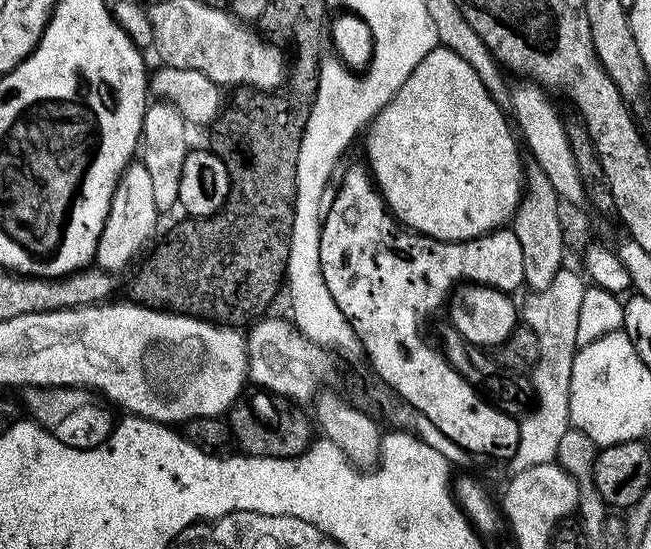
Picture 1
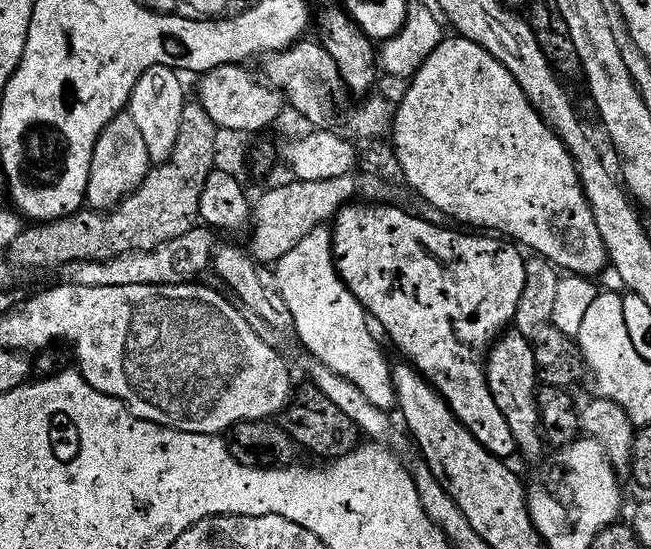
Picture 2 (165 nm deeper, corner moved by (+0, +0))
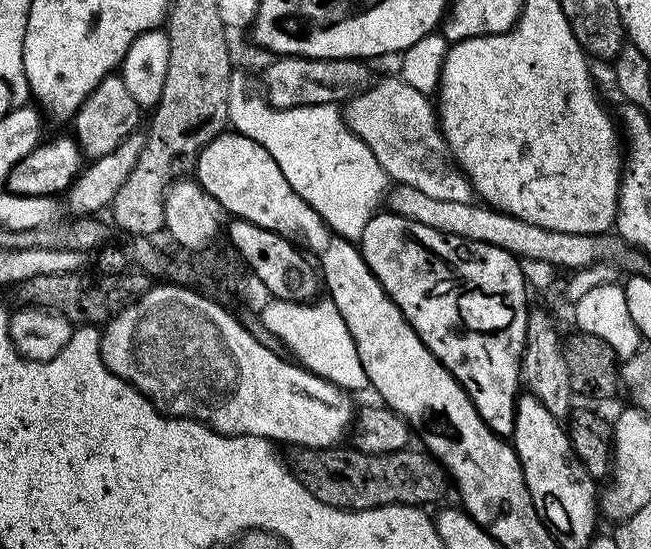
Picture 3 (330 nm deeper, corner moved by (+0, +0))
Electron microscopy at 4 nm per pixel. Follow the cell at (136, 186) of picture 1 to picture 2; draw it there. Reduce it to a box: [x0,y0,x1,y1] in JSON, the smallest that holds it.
[84,110,149,210]

